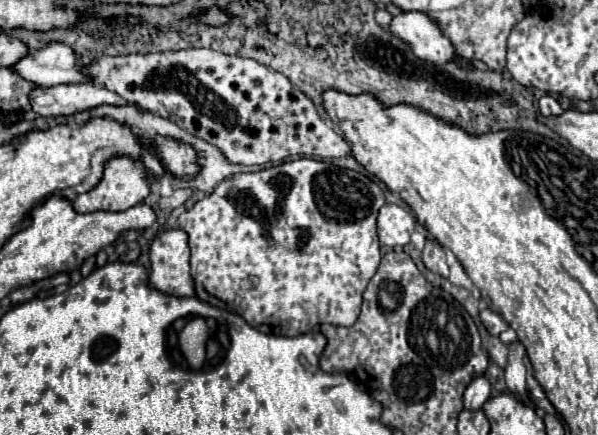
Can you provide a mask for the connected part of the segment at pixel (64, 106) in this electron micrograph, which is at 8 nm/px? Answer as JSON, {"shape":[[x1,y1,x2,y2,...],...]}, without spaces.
{"shape":[[55,85,37,87,31,91,31,105,37,115,73,115,85,109,95,109,97,105,127,105,117,93,97,87,97,85]]}

